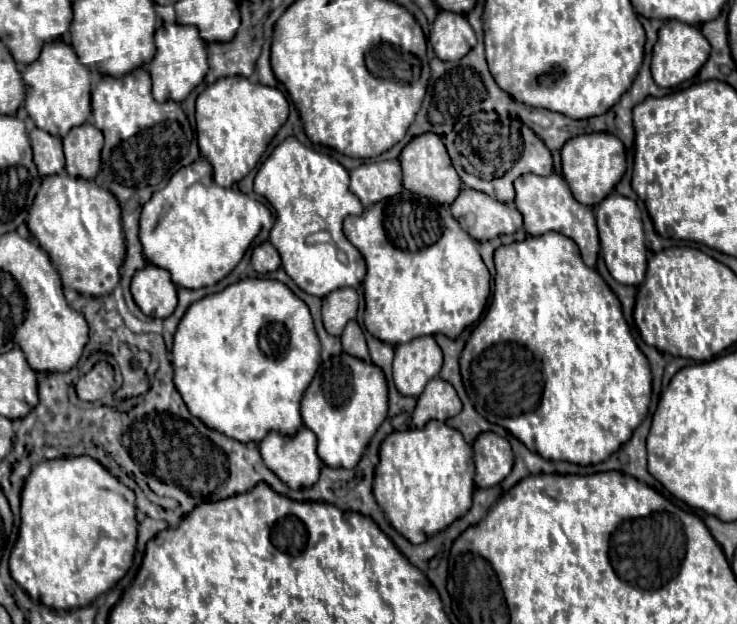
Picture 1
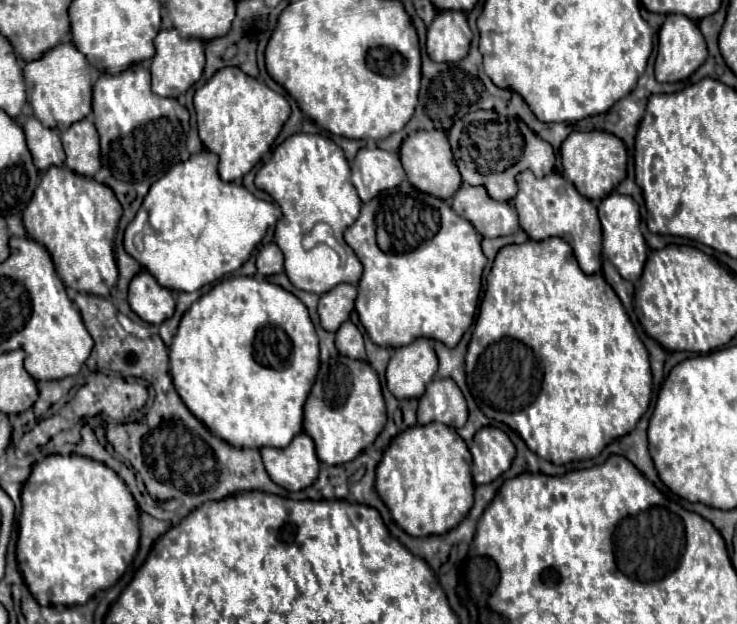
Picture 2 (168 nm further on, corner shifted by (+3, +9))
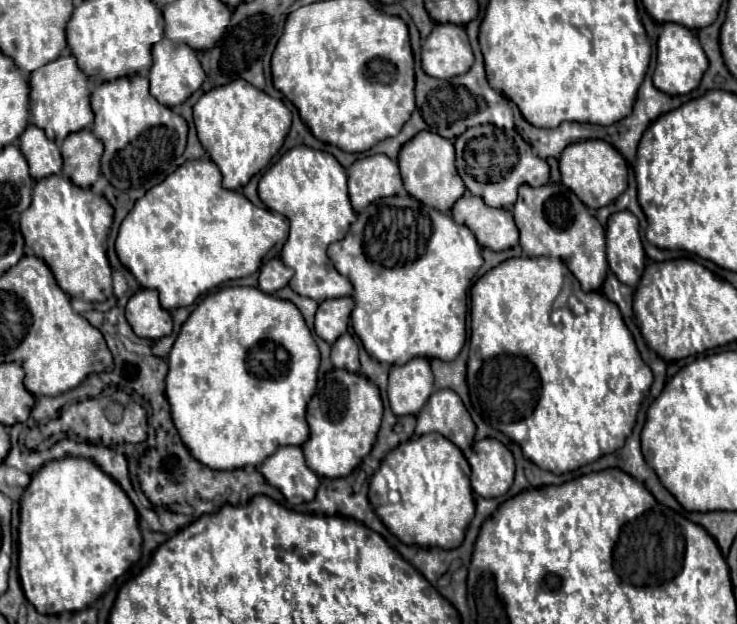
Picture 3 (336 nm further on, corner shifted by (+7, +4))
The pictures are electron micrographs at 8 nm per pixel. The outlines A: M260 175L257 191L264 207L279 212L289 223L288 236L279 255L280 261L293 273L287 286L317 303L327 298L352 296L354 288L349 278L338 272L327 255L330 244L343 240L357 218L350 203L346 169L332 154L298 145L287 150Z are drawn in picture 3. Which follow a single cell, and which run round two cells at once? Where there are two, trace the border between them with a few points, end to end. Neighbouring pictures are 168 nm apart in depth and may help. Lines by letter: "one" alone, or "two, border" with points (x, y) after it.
A: one

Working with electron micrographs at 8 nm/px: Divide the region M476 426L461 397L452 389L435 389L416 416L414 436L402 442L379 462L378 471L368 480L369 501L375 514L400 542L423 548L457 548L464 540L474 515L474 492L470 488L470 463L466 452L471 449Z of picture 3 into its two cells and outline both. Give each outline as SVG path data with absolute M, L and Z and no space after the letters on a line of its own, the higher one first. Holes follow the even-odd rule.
M435 389L416 416L414 436L436 432L468 452L473 445L476 426L461 397L452 389Z
M442 434L413 436L393 448L368 480L371 507L388 531L404 544L457 548L475 516L469 465L465 452Z

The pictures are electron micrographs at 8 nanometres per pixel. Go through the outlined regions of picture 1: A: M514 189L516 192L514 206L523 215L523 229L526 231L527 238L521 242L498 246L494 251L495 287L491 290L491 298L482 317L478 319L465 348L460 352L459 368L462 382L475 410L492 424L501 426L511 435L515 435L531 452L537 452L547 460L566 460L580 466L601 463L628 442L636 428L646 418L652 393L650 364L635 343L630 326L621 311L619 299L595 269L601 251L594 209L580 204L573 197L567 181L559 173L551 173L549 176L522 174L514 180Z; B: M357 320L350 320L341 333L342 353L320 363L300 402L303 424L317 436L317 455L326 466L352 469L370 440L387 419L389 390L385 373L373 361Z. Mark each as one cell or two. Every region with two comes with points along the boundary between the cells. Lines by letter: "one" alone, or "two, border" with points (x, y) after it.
A: two, border (527, 235), (559, 231), (578, 247), (582, 261), (594, 267)
B: two, border (342, 353), (349, 353), (369, 361)

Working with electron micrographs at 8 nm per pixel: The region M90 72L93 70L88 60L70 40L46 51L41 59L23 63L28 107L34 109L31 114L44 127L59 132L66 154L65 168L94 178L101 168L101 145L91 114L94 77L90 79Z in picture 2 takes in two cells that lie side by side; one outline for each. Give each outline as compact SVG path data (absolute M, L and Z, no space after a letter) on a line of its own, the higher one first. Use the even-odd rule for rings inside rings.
M70 40L59 43L56 47L46 51L41 59L23 63L23 75L26 85L28 107L32 105L31 114L49 129L54 129L59 134L66 131L70 126L84 118L92 117L93 82L90 79L90 72L93 73L91 65L81 51Z
M92 117L74 123L60 136L66 154L65 168L94 178L101 168L101 145Z

